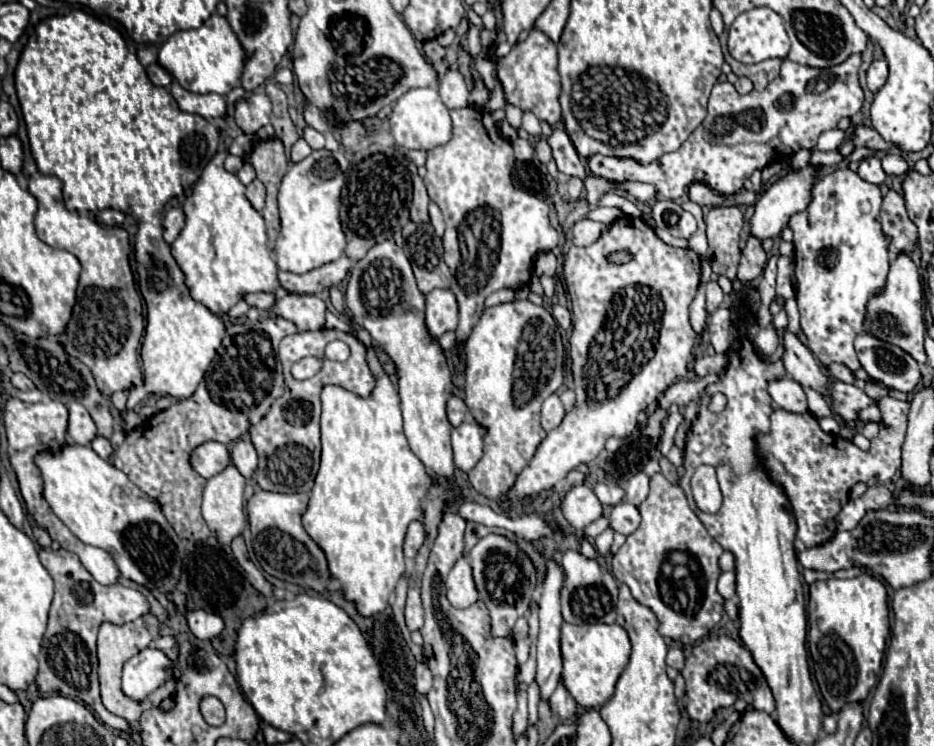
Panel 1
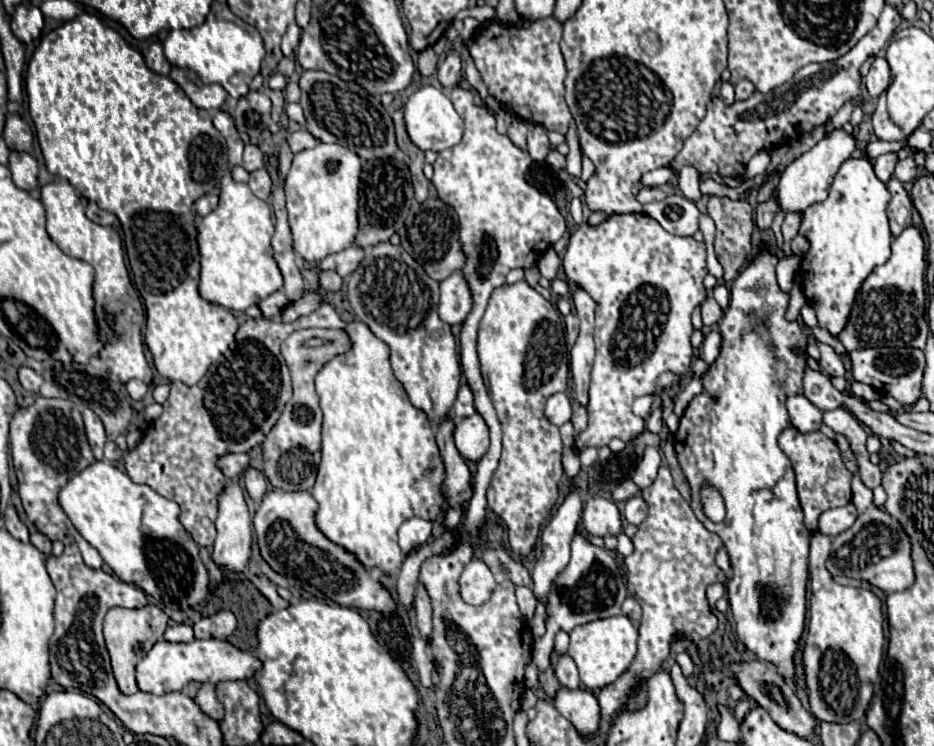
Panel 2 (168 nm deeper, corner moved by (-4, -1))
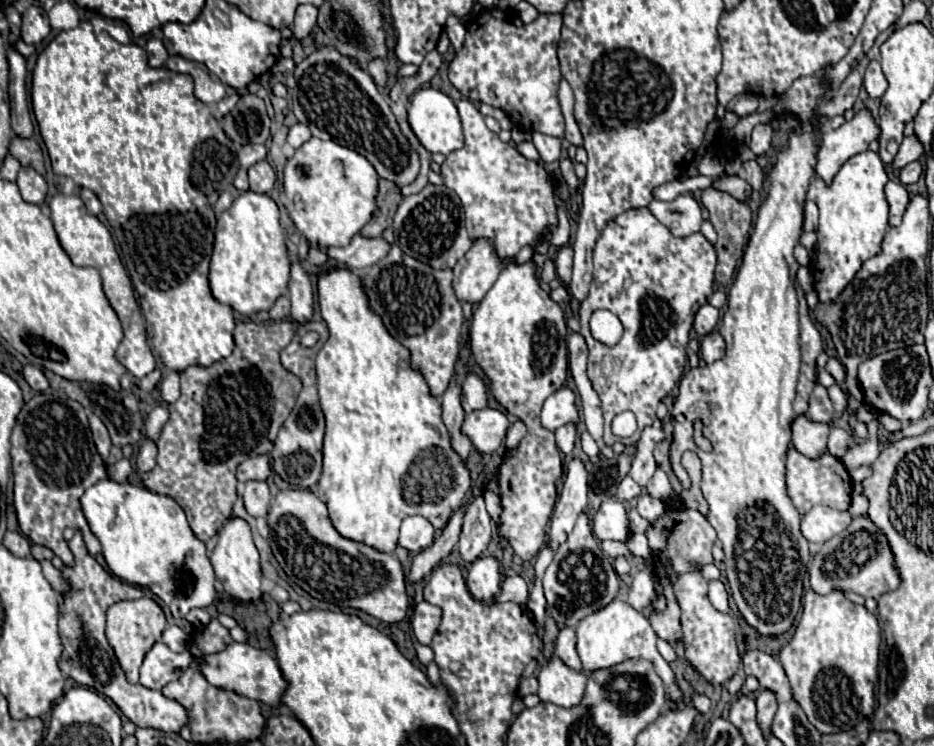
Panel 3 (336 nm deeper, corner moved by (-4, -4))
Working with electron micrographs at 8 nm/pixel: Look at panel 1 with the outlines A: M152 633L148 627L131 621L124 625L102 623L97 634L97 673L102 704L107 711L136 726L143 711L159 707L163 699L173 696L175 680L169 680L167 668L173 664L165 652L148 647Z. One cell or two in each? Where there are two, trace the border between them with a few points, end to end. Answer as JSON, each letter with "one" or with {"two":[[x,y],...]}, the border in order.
{"A":{"two":[[148,647],[139,650],[122,665],[121,690],[135,702],[140,702],[168,680]]}}

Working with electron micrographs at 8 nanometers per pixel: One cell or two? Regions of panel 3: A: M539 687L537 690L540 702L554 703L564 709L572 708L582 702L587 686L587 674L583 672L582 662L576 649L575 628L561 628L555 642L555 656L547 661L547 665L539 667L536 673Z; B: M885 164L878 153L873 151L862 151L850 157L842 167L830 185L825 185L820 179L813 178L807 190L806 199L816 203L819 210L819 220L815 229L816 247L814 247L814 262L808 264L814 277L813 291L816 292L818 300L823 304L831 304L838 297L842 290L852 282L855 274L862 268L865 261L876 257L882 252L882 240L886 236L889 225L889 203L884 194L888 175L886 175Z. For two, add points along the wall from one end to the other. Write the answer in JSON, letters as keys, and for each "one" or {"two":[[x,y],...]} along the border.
{"A":{"two":[[555,656],[573,670],[582,672]]},"B":"one"}

